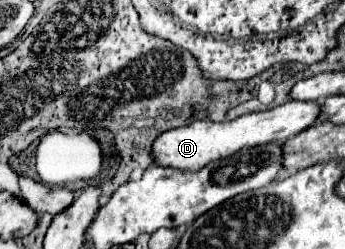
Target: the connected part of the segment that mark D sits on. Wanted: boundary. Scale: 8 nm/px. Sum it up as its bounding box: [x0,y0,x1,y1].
[153,100,321,170]

